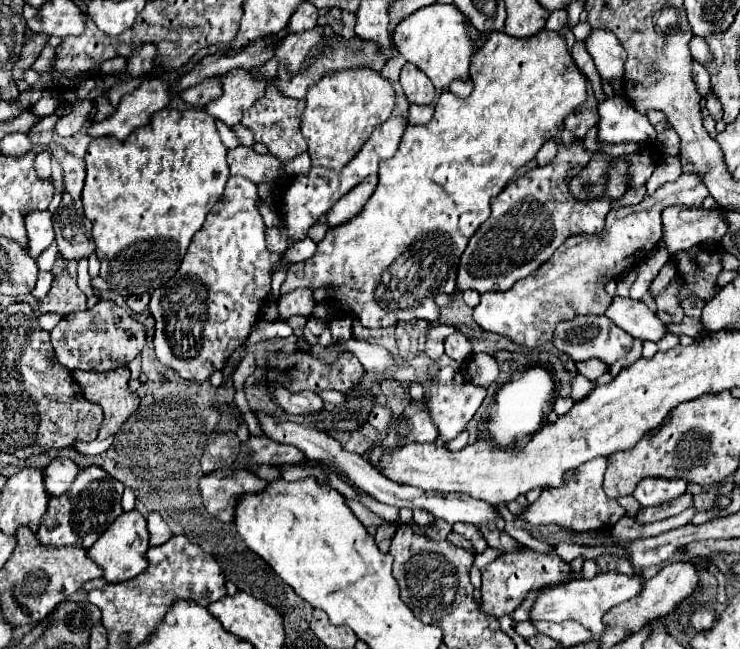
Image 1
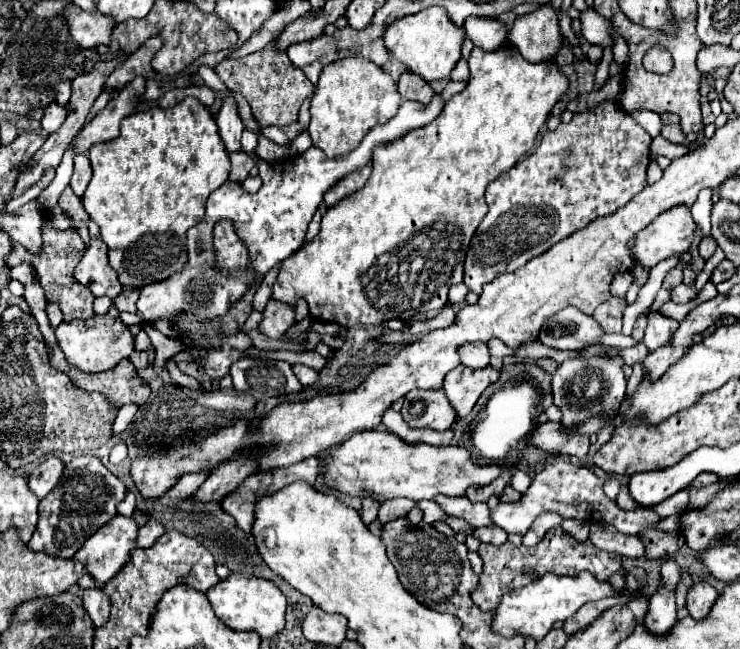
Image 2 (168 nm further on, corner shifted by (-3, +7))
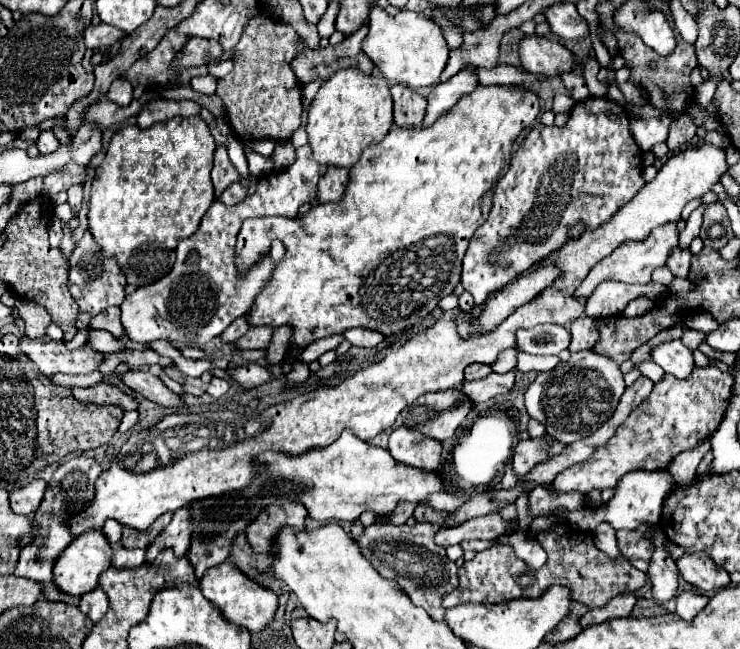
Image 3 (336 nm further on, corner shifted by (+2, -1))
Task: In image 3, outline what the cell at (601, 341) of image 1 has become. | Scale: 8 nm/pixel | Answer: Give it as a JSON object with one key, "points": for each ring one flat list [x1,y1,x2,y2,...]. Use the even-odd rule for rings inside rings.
{"points":[[555,324,521,328,517,332,517,350,527,354,559,354,561,350,567,350,569,342,569,330]]}

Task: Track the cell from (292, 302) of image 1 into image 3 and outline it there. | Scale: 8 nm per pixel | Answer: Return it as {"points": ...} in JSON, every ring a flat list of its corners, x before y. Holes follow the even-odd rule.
{"points":[[257,326,257,328,251,328,245,336,241,336,235,346,239,350,265,350,271,342,271,326]]}

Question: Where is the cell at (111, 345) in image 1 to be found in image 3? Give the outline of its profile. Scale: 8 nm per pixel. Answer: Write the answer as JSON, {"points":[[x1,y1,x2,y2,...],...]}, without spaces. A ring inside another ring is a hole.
{"points":[[47,336,43,338,21,338,21,352,33,360,41,374,91,374,103,362,103,354,95,352,89,344,77,350,69,350,65,342,55,342]]}

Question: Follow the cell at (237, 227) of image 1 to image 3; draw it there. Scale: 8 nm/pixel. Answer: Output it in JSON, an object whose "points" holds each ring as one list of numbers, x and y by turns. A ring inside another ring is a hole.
{"points":[[213,378,213,380,211,380,211,384,209,384,209,394,211,394,213,398,221,398,221,396,223,396,227,390,229,390,229,384,227,384,227,380]]}

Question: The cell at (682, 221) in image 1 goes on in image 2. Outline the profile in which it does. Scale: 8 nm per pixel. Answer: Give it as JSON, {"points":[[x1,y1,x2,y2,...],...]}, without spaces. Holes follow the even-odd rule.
{"points":[[674,206,666,210,632,242,634,262,652,268,664,258,688,252,694,242,692,236,696,228,698,226,688,206]]}

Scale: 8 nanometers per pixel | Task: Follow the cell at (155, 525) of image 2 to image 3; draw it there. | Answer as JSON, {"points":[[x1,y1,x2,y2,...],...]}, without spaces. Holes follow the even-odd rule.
{"points":[[121,544,113,546,113,568,139,568,145,560,145,548,137,548,137,550,129,550]]}

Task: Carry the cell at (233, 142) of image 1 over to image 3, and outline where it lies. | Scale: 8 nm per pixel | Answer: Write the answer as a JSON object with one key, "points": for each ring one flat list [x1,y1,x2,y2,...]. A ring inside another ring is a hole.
{"points":[[247,152,247,162,249,162,249,172,255,174,257,178,269,176,273,172,273,160,269,156]]}

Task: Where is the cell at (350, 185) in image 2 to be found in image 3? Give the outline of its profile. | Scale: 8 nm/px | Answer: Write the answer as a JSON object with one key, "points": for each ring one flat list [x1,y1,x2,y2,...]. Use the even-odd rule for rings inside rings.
{"points":[[337,166,327,168,327,172,321,178,319,188,317,188,319,202,325,204,325,202,341,200,347,184,349,184,349,170,347,168,337,168]]}

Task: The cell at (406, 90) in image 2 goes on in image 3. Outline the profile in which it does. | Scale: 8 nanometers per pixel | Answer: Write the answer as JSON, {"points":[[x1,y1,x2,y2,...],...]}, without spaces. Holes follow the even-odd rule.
{"points":[[393,86,391,88,391,96,393,96,393,116,395,116,395,124,397,126,419,126,425,118,425,108,427,108,427,100,415,92,409,90,409,86]]}

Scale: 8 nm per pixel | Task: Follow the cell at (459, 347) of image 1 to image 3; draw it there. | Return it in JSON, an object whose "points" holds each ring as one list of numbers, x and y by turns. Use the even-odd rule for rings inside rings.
{"points":[[471,364,465,368,465,380,467,382,481,380,481,378,489,376,489,372,491,372,491,366,487,366,487,364]]}

